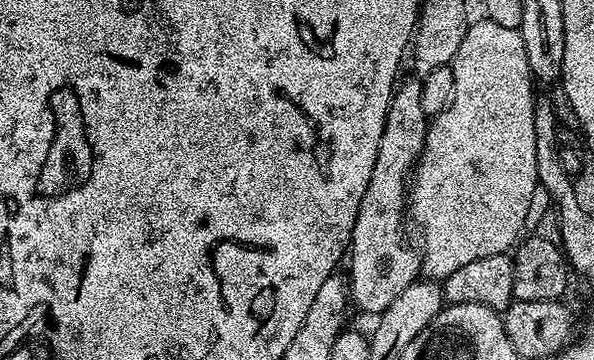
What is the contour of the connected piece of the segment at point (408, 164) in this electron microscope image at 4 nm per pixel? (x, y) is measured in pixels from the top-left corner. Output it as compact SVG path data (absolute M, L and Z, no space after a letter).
M406 77L398 80L397 86L391 93L391 104L387 110L385 117L385 129L381 133L381 145L377 149L377 161L373 161L373 174L369 176L369 186L365 188L365 197L361 197L361 209L357 213L357 221L353 225L353 233L351 234L351 245L349 248L349 263L351 259L351 275L349 274L349 297L350 300L360 307L363 311L368 311L372 317L378 317L383 314L385 309L389 309L389 305L393 305L393 300L399 294L405 293L405 289L409 289L411 283L416 282L421 275L421 255L418 250L415 251L407 244L407 235L403 232L403 219L405 223L405 212L407 209L407 196L409 194L409 180L415 170L415 162L419 160L419 155L423 151L425 145L425 137L427 136L427 124L429 116L425 113L425 109L421 109L421 89L423 88L423 80L419 77Z

